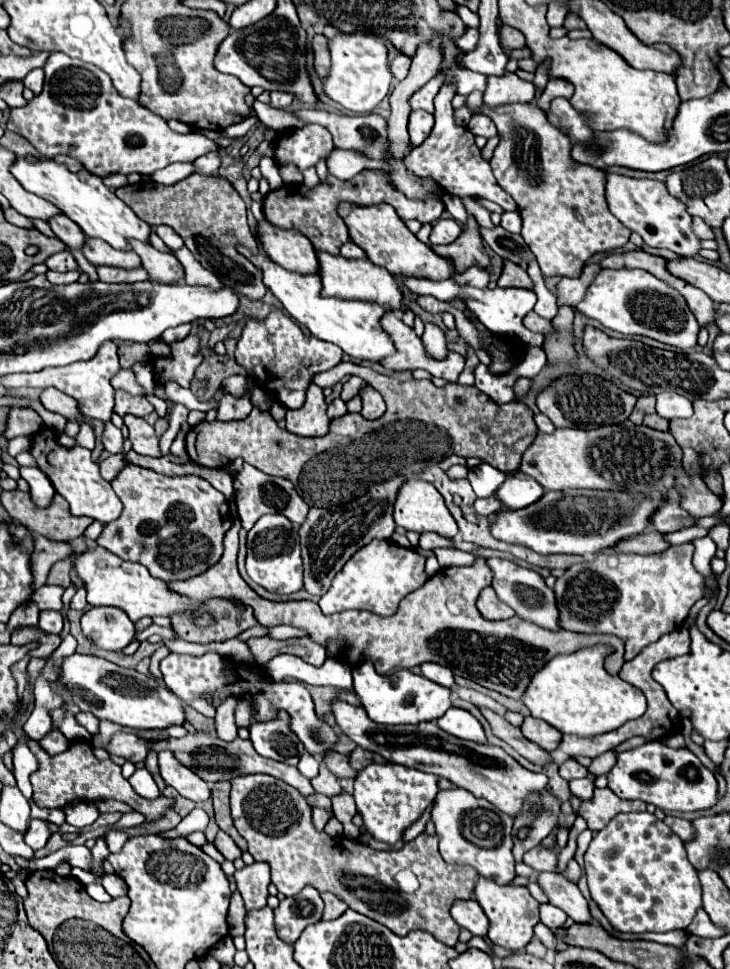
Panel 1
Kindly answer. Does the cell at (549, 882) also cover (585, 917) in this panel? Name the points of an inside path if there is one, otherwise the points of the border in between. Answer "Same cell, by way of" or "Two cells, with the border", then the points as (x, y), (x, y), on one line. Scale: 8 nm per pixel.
Same cell, by way of (584, 917)

